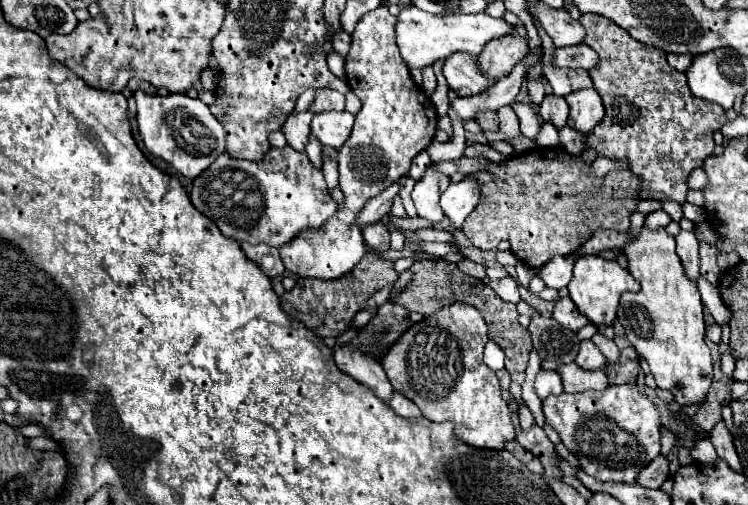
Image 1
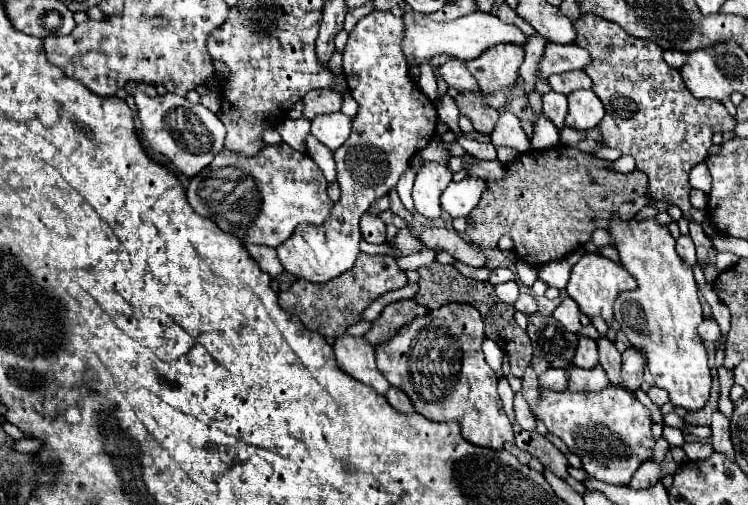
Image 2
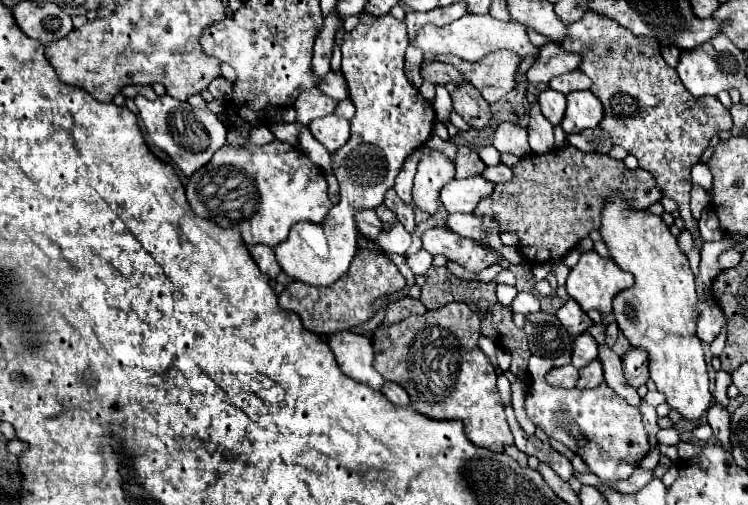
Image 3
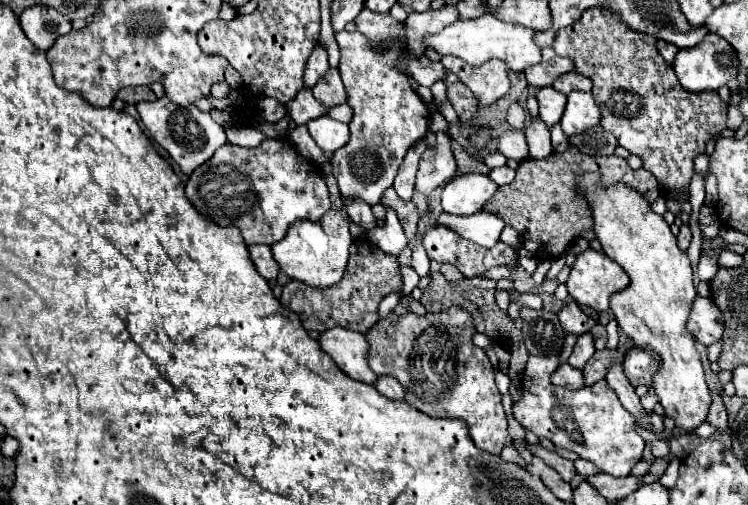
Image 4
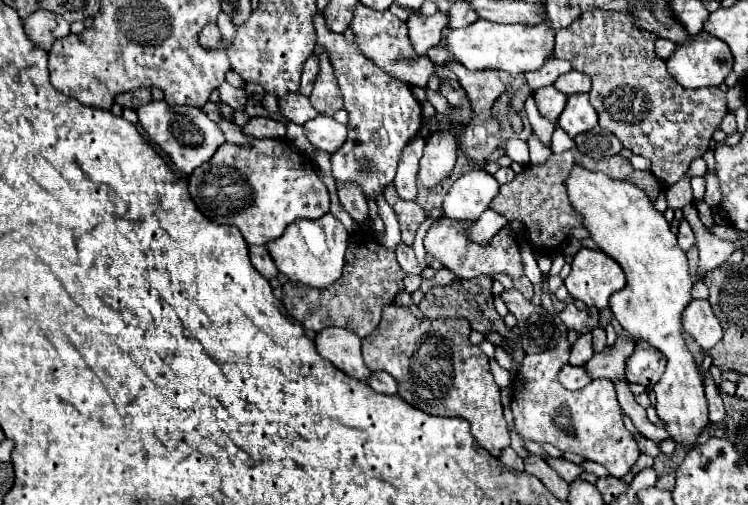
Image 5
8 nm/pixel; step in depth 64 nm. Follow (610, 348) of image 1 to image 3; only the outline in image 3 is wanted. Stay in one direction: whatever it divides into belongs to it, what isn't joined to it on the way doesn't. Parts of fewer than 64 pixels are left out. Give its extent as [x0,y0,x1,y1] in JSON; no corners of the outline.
[598,344,642,408]

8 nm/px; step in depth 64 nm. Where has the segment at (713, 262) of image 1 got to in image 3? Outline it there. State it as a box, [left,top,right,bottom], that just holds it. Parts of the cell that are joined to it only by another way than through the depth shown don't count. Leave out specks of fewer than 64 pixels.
[560,10,732,245]

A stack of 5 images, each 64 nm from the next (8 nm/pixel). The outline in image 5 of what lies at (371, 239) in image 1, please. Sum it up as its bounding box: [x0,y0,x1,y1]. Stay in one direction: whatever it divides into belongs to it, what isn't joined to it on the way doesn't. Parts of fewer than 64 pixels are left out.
[336,182,368,222]

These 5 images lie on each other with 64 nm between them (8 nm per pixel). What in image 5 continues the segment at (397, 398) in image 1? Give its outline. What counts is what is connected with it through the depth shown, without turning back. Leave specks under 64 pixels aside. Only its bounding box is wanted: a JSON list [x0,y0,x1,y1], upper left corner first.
[366,372,398,394]

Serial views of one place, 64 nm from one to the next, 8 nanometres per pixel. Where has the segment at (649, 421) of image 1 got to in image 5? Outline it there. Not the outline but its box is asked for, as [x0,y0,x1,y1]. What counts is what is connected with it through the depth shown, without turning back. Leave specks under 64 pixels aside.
[512,246,640,478]

